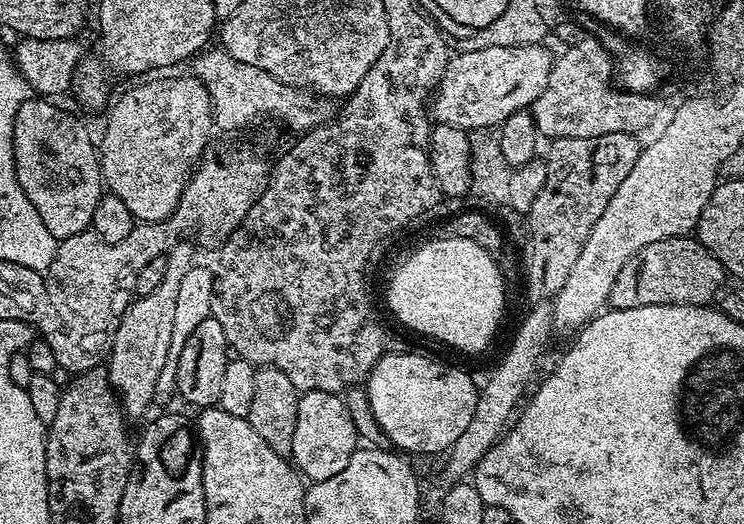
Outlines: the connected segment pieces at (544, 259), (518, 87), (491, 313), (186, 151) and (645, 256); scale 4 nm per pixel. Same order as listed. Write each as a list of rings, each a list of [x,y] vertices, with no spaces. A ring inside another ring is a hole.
[[[630,132],[622,134],[602,134],[598,138],[562,138],[549,143],[546,163],[548,173],[546,182],[542,182],[542,190],[538,190],[538,198],[534,198],[534,206],[526,213],[528,220],[528,245],[522,248],[522,280],[528,283],[528,296],[532,302],[548,302],[558,290],[562,290],[566,277],[570,274],[570,266],[574,266],[578,254],[582,254],[582,246],[586,246],[586,238],[590,238],[590,230],[594,230],[594,222],[602,218],[602,210],[614,198],[614,190],[622,186],[626,174],[634,170],[634,162],[638,162],[641,141]]]
[[[544,44],[530,46],[490,46],[482,50],[461,50],[449,59],[446,70],[442,74],[440,84],[430,97],[430,116],[436,124],[458,126],[465,130],[472,128],[495,129],[510,114],[531,109],[532,103],[546,90],[546,82],[550,78],[553,53]]]
[[[441,235],[439,239],[426,241],[401,262],[400,269],[388,284],[388,308],[406,327],[424,336],[433,336],[460,352],[480,352],[496,336],[496,327],[504,312],[506,281],[494,258],[490,258],[478,242],[446,235]]]
[[[164,74],[161,80],[148,80],[143,82],[136,82],[129,92],[124,92],[120,96],[120,101],[111,105],[110,111],[107,113],[108,125],[104,128],[104,141],[99,141],[98,155],[100,158],[100,170],[102,173],[103,183],[106,185],[107,191],[111,195],[122,198],[122,202],[126,202],[126,206],[130,209],[130,214],[135,216],[137,221],[147,222],[150,220],[166,220],[171,216],[172,212],[178,206],[178,202],[184,193],[184,187],[188,185],[192,178],[193,172],[196,171],[198,165],[201,163],[202,157],[205,155],[204,147],[208,144],[208,139],[214,133],[214,121],[212,118],[212,95],[208,93],[208,87],[198,79],[195,75],[188,74],[188,76],[172,76],[176,74]]]
[[[691,235],[675,236],[662,242],[650,242],[638,250],[638,254],[630,257],[626,266],[618,270],[618,278],[614,278],[608,304],[612,308],[636,308],[642,303],[708,306],[717,299],[724,280],[726,273],[718,258],[714,258],[714,254],[710,254],[710,250],[706,250],[699,239]],[[648,288],[652,288],[652,292],[648,292]]]

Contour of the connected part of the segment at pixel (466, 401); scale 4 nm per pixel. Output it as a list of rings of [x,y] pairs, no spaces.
[[[389,351],[374,366],[366,387],[378,426],[387,434],[389,445],[404,454],[447,453],[466,431],[470,418],[474,418],[477,381],[472,381],[470,373],[420,352]]]

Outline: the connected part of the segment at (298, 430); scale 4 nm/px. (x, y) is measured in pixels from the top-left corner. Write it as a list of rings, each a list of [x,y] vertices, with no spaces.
[[[308,391],[301,395],[294,428],[294,446],[290,458],[297,471],[305,479],[316,483],[334,477],[349,461],[359,440],[348,408],[337,393]]]

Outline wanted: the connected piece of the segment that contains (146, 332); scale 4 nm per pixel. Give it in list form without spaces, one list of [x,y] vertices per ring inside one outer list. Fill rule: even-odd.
[[[185,242],[174,246],[168,252],[166,262],[166,278],[162,278],[158,290],[154,290],[145,296],[136,296],[128,308],[124,311],[124,317],[118,322],[118,330],[114,334],[112,351],[108,353],[106,361],[106,375],[116,395],[120,401],[121,408],[124,409],[125,417],[149,415],[148,407],[152,404],[152,399],[156,396],[156,387],[160,384],[160,379],[166,376],[164,367],[166,366],[166,353],[170,351],[170,337],[174,335],[174,314],[178,310],[178,286],[182,286],[182,278],[194,266],[192,260],[196,256],[197,245],[192,242]]]

